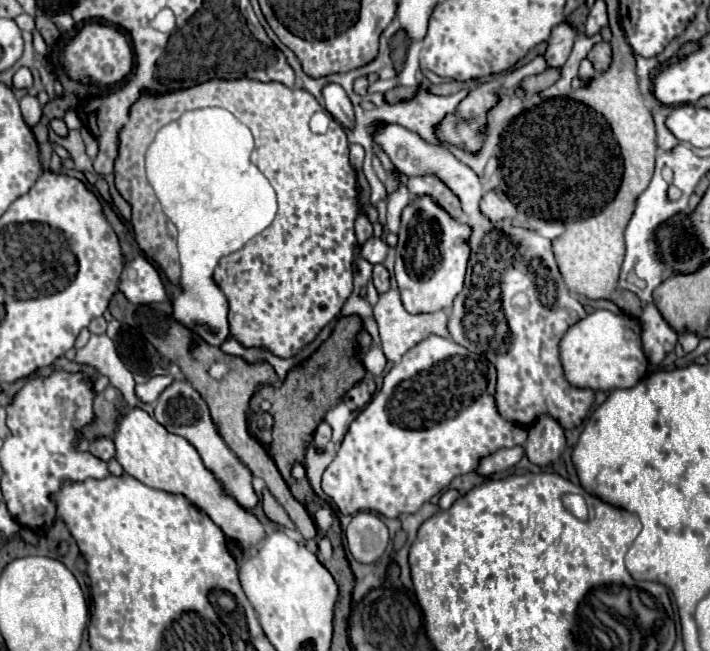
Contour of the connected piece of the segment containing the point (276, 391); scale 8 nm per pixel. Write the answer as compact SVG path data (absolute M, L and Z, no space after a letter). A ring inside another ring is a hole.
M344 316L338 318L338 324L332 332L332 336L322 344L322 348L308 358L308 362L302 368L294 368L282 388L274 386L260 386L256 396L262 400L270 402L270 414L274 418L274 428L272 428L272 444L268 446L268 454L278 466L282 478L286 480L288 488L292 490L294 498L300 500L304 506L320 506L324 504L320 496L312 490L308 480L294 480L290 474L290 468L294 462L304 462L306 448L314 438L316 428L320 422L324 422L324 416L328 410L332 410L336 404L342 402L344 394L360 384L366 376L366 368L362 360L358 358L360 348L358 348L358 334L364 330L364 322L360 316Z

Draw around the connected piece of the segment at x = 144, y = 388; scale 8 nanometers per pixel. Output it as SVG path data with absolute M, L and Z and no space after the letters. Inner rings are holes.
M166 374L166 376L154 376L154 378L150 378L146 384L136 384L136 396L138 396L138 400L144 402L144 404L154 402L154 400L160 396L160 392L162 392L172 380L174 380L174 378Z

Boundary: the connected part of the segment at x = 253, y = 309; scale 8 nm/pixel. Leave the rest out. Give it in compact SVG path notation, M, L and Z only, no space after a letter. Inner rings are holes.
M248 78L210 80L194 88L172 92L158 98L150 94L142 94L140 100L130 110L128 124L120 130L120 148L114 166L116 188L132 206L132 230L138 246L146 256L158 262L158 266L164 270L164 274L176 288L180 288L176 226L162 212L162 206L146 178L144 154L152 144L152 138L162 126L180 118L184 110L200 110L208 106L226 108L252 130L256 142L252 152L252 162L268 178L268 182L278 194L278 214L274 222L264 232L254 236L242 250L222 258L218 268L214 270L214 282L224 292L230 306L228 312L230 336L236 338L244 348L262 348L272 352L278 358L298 356L318 336L318 332L340 314L344 302L354 290L354 272L352 272L352 258L354 258L354 244L356 244L354 220L360 214L360 200L358 200L356 170L352 168L348 158L346 132L336 120L330 120L330 128L326 134L310 132L308 122L312 114L322 110L322 106L306 90L290 90L280 82L258 82Z

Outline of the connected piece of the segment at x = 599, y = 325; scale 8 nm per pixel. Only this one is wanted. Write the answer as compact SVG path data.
M596 310L572 326L560 342L560 360L572 386L592 390L614 390L634 386L646 372L648 360L642 352L640 322L630 316L618 316L610 310Z

